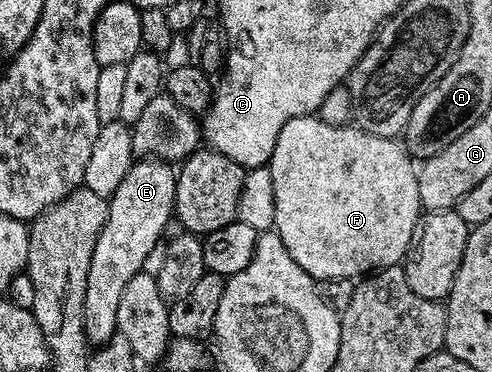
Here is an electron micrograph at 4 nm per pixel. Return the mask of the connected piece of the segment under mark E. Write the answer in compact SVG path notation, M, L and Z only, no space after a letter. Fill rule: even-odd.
M140 158L133 163L132 169L122 178L122 186L114 190L114 194L108 200L108 213L106 214L106 226L102 226L102 234L98 234L98 242L94 242L94 258L90 258L90 274L86 274L86 302L84 303L84 329L89 345L99 346L106 343L112 336L117 335L118 326L118 305L122 299L122 293L126 291L126 286L134 274L145 271L148 259L152 256L152 251L156 248L156 243L160 240L160 235L168 228L168 223L173 223L176 210L176 177L177 169L167 160L154 160L151 158Z

